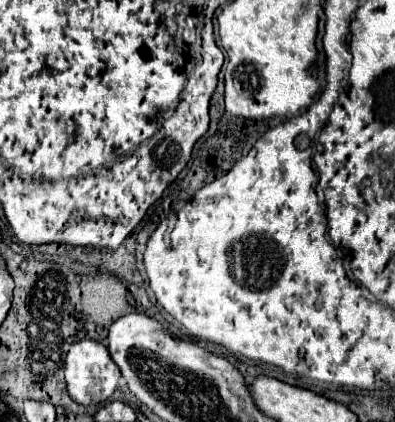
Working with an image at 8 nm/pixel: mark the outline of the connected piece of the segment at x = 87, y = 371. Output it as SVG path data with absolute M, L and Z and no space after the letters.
M78 340L70 346L66 362L66 384L68 384L68 394L74 402L82 406L92 406L92 404L104 404L116 390L118 380L120 380L120 370L112 362L106 344L96 342L96 340Z

